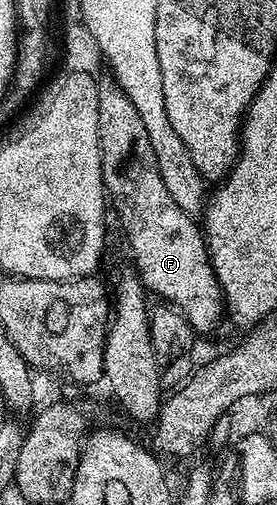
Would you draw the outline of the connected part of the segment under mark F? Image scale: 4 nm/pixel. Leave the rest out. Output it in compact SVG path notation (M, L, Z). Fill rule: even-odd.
M105 76L99 79L98 85L98 140L100 141L100 159L102 160L102 180L110 206L116 209L120 217L120 226L128 237L128 246L132 249L132 258L136 261L135 273L144 283L145 291L157 294L157 299L167 305L174 306L186 316L197 335L208 334L226 314L224 293L216 279L212 261L208 255L208 245L204 242L201 223L191 214L187 214L166 192L166 184L162 181L162 172L158 172L158 156L154 156L154 144L150 144L150 132L146 132L146 124L142 124L142 116L138 116L138 108L116 79Z

